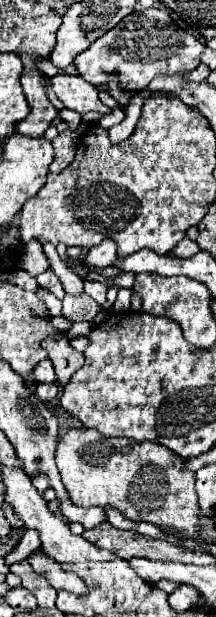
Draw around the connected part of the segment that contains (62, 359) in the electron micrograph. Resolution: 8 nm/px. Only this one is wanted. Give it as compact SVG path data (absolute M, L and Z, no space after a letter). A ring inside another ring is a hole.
M64 334L46 338L42 342L42 346L48 352L48 358L52 360L54 368L56 368L60 386L64 386L70 380L70 376L84 364L84 354L76 352Z

